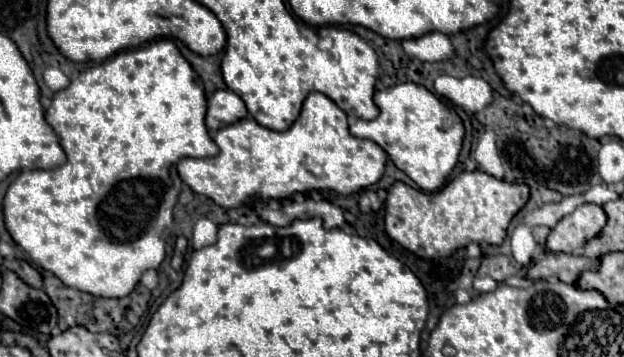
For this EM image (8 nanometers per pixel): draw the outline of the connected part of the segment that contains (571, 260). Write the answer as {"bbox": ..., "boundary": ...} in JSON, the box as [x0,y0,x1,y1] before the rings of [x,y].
{"bbox":[528,254,600,284],"boundary":[[[548,254],[548,262],[534,264],[528,270],[528,278],[538,280],[538,278],[558,276],[560,280],[564,280],[568,284],[576,284],[576,280],[580,278],[580,272],[584,272],[584,270],[596,272],[598,266],[600,266],[598,258],[576,256],[576,254]]]}

